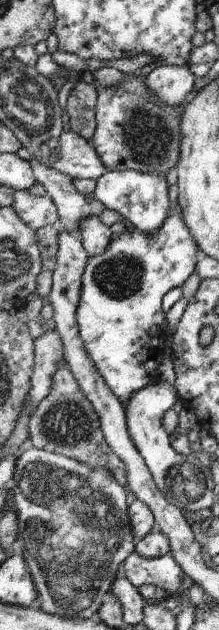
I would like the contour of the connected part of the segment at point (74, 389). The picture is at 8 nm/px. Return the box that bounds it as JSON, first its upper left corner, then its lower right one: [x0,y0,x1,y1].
[28,362,128,486]

